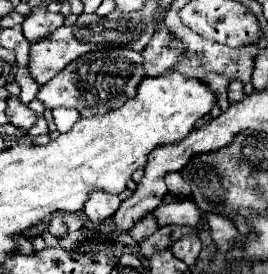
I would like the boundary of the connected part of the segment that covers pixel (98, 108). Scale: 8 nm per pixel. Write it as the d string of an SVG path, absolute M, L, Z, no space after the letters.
M105 48L79 56L67 64L53 80L39 88L37 100L45 108L75 108L83 118L107 114L113 108L121 108L129 98L137 94L137 86L143 80L141 76L141 54L129 48Z

